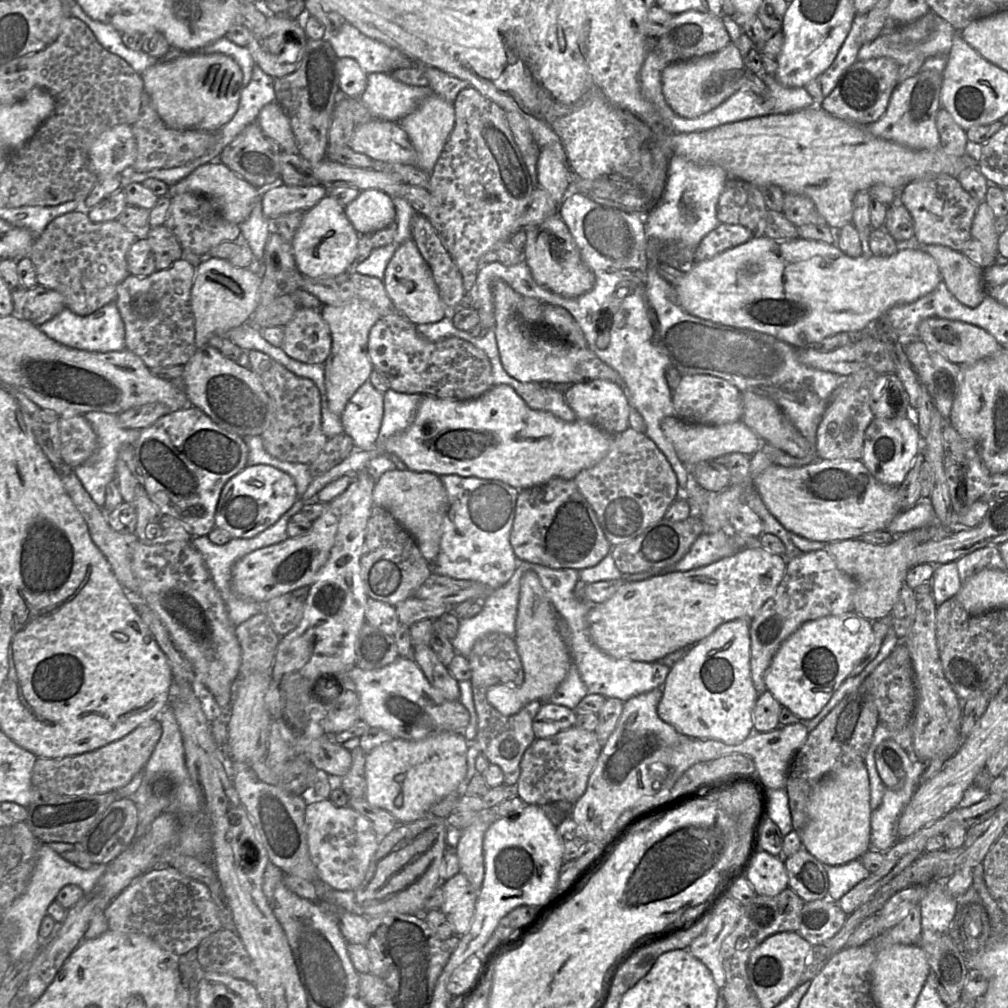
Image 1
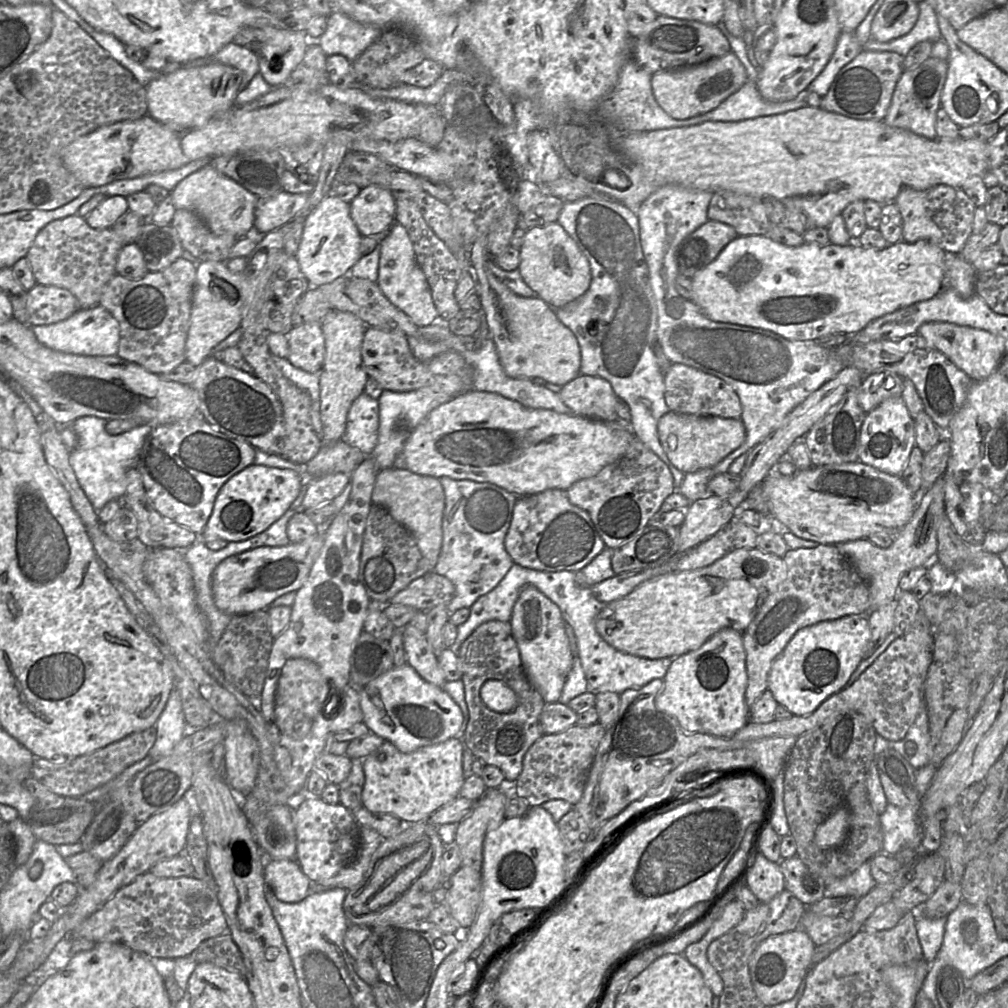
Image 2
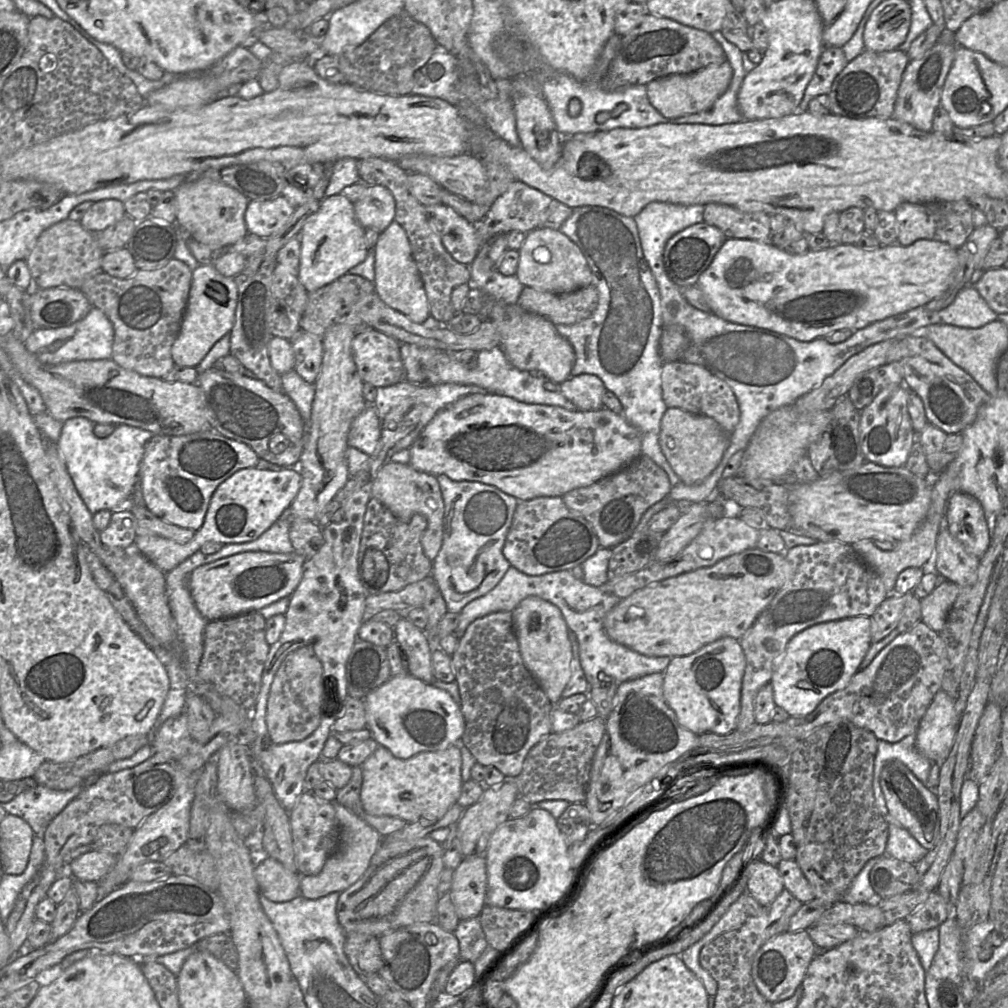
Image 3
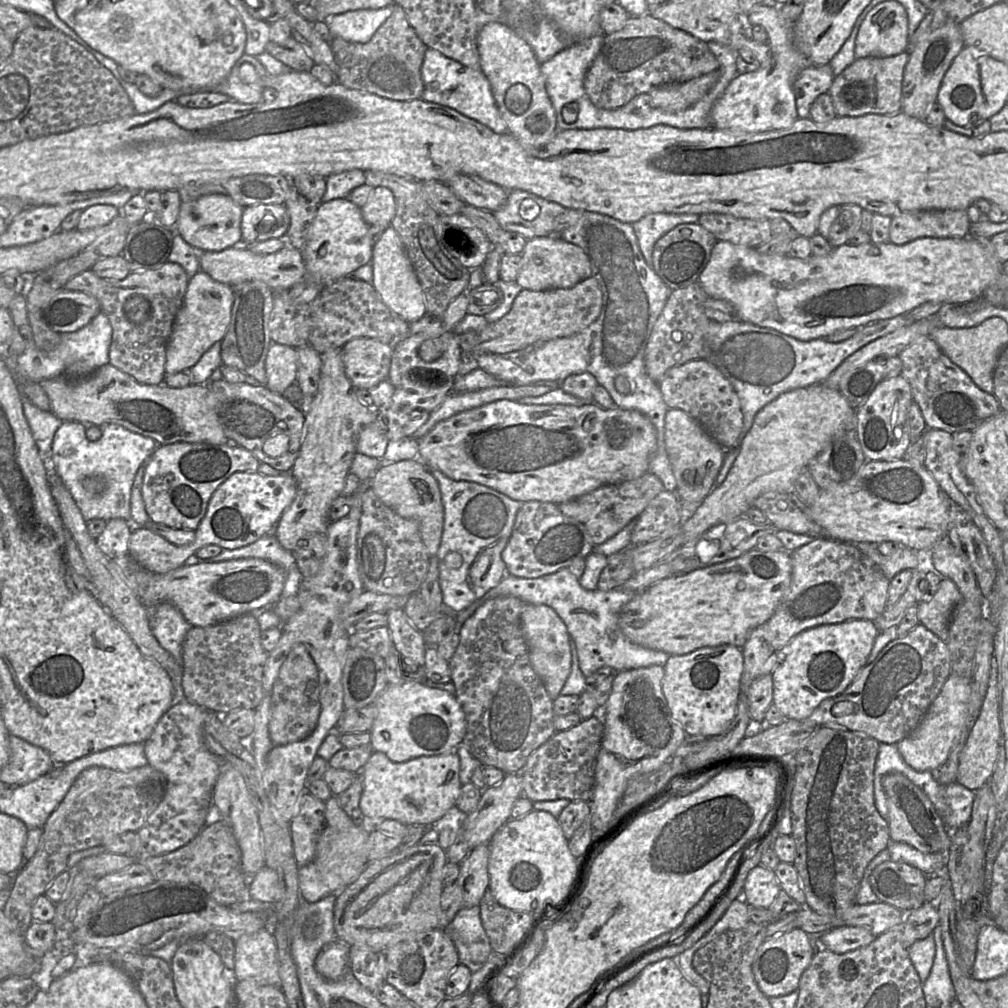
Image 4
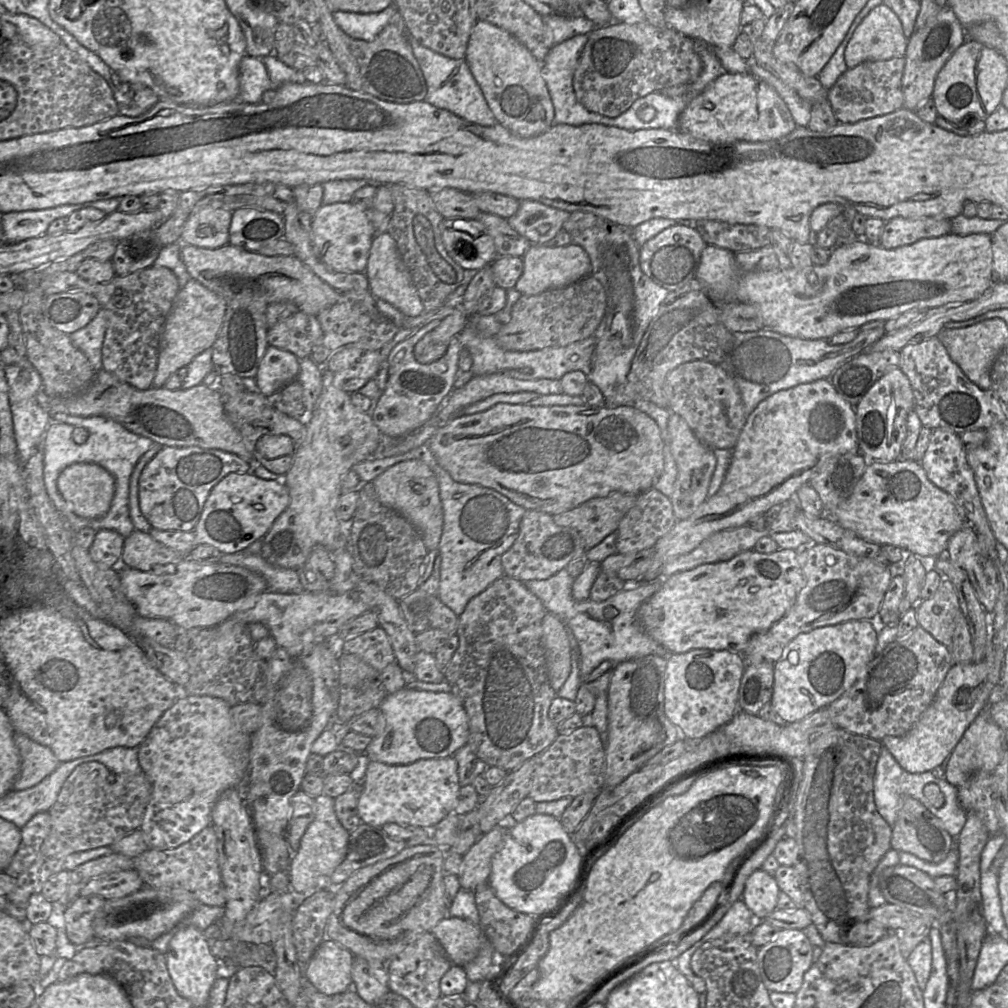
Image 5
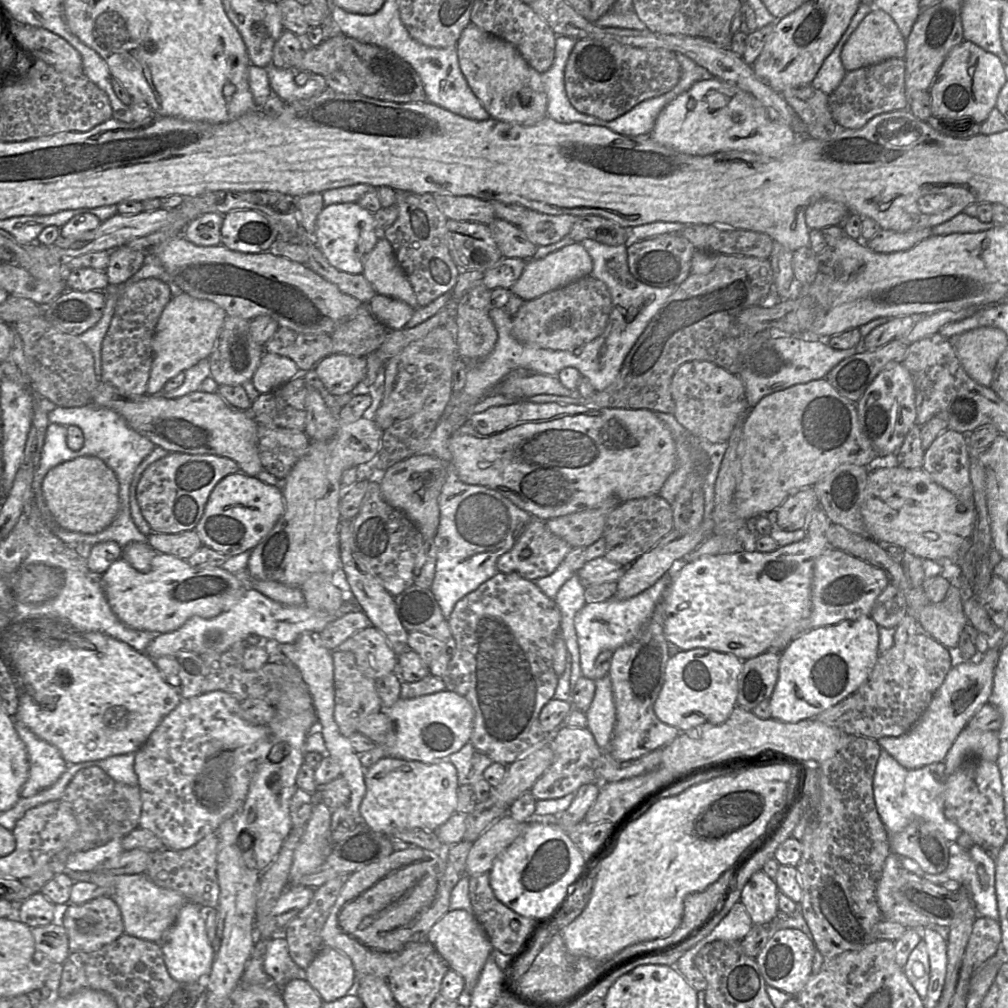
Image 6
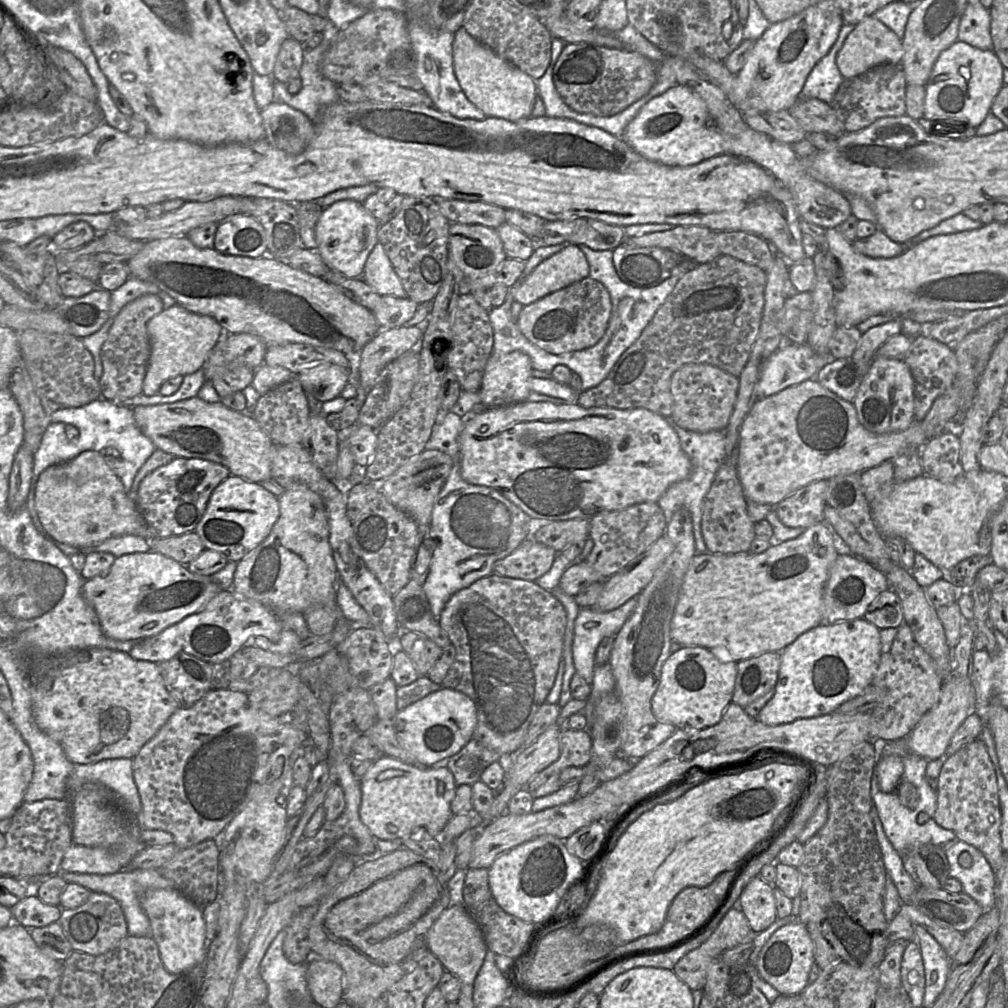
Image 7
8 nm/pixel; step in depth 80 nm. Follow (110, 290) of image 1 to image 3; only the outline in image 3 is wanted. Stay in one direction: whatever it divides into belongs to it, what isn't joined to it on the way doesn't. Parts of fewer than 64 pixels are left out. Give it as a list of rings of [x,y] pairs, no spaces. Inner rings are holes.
[[[68,218],[43,231],[26,259],[35,285],[41,289],[69,287],[80,290],[87,278],[101,271],[105,252],[100,247],[97,236],[98,233],[84,229],[80,221]]]

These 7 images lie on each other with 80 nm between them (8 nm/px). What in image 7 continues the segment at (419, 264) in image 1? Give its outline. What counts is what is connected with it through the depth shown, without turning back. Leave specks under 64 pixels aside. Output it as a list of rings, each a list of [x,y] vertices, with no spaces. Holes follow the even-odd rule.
[[[381,243],[370,253],[362,278],[380,296],[408,297]]]

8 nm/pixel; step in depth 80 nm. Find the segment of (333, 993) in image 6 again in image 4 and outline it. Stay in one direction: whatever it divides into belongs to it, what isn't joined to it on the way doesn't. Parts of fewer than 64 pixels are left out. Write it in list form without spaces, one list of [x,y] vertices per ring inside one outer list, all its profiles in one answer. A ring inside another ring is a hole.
[[[340,940],[326,944],[315,960],[315,969],[327,980],[338,980],[349,967],[349,947]]]

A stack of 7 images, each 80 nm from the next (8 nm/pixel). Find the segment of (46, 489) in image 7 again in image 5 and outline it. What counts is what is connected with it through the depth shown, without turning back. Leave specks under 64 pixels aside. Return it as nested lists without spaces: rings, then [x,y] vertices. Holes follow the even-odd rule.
[[[74,463],[60,472],[57,489],[75,515],[93,519],[109,510],[115,493],[115,479],[95,463]]]

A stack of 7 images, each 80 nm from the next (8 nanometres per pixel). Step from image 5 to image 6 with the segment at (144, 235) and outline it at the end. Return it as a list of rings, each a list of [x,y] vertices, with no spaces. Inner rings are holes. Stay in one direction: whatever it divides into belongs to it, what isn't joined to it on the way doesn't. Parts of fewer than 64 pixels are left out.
[[[119,246],[111,251],[108,266],[105,270],[109,285],[119,286],[127,282],[144,265],[147,254]]]

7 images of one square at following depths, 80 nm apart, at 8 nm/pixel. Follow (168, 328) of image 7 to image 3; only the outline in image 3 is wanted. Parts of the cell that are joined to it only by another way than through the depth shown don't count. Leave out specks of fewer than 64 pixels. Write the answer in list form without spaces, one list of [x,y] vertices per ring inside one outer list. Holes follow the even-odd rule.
[[[200,264],[192,275],[188,302],[171,355],[176,366],[196,367],[212,346],[229,334],[235,320],[238,289],[234,278],[220,274],[213,265]]]

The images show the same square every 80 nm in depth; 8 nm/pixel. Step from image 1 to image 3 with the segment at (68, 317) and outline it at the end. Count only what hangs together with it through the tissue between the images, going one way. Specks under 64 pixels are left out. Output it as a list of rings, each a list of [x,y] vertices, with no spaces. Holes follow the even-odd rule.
[[[92,307],[88,314],[72,325],[42,329],[36,328],[25,342],[26,349],[42,363],[58,365],[81,360],[111,359],[114,329],[103,311]]]

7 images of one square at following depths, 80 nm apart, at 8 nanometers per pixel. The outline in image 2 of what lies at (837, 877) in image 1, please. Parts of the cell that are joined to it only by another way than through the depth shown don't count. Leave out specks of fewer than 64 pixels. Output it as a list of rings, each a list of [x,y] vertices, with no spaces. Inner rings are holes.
[[[870,860],[864,862],[851,874],[830,880],[825,887],[827,897],[854,897],[860,899],[868,894],[875,887],[875,880],[872,878]]]

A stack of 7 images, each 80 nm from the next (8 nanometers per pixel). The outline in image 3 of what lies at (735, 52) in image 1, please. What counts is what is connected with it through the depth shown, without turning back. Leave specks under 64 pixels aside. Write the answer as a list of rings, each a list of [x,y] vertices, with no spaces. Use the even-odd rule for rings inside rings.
[[[726,60],[721,64],[709,65],[690,74],[674,74],[657,78],[647,85],[651,105],[664,117],[673,119],[708,110],[730,86],[733,69]]]

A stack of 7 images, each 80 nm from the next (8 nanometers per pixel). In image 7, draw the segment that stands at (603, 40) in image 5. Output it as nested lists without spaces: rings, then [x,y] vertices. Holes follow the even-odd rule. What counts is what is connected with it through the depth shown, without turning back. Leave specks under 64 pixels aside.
[[[587,42],[567,43],[553,68],[554,85],[573,110],[612,116],[646,96],[657,81],[658,64],[636,51]]]

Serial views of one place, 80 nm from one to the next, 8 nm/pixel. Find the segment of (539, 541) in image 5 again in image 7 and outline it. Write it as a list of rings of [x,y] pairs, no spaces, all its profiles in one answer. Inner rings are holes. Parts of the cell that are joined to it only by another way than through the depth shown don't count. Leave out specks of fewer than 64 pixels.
[[[529,536],[511,554],[494,563],[493,573],[536,581],[550,570],[557,554],[552,547],[539,543]]]

